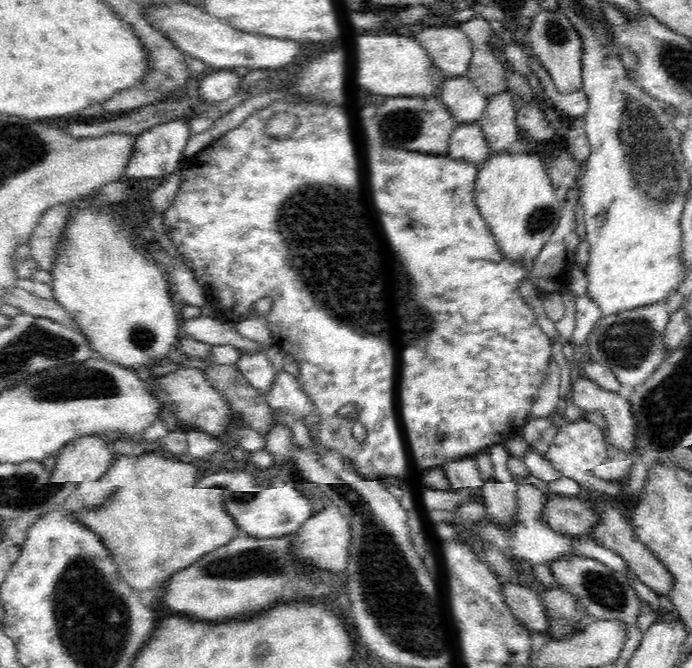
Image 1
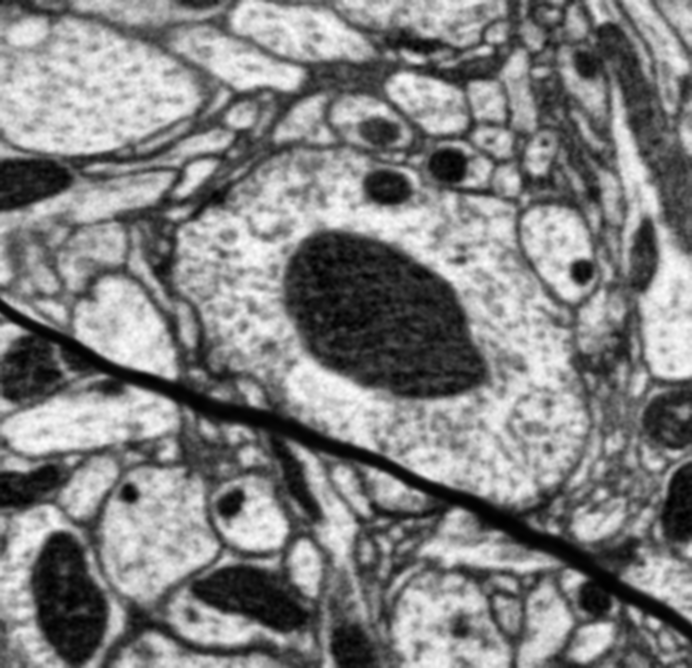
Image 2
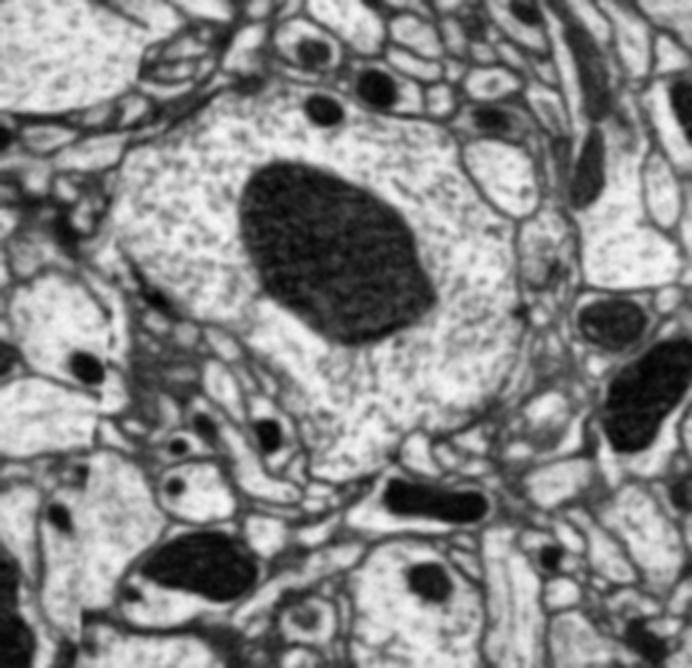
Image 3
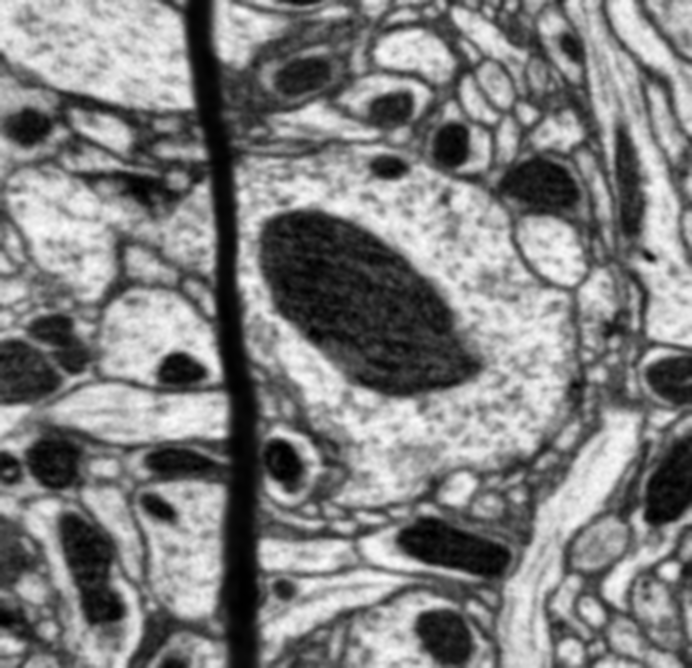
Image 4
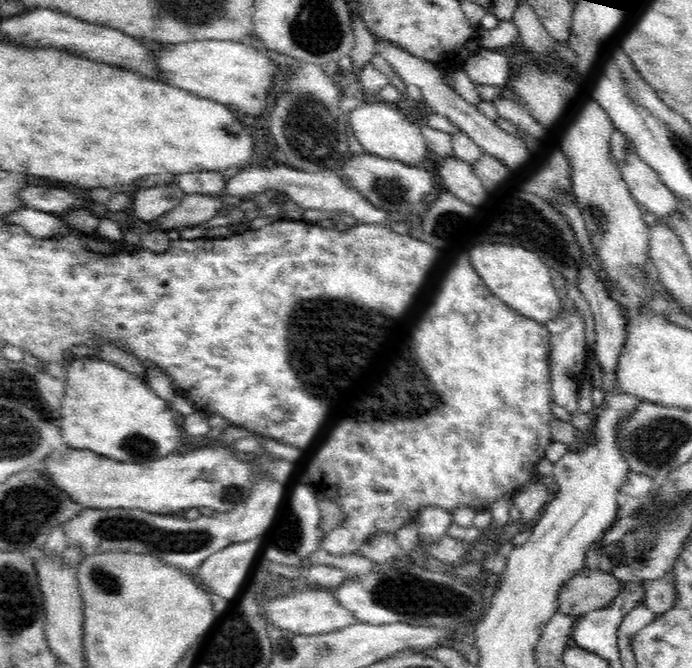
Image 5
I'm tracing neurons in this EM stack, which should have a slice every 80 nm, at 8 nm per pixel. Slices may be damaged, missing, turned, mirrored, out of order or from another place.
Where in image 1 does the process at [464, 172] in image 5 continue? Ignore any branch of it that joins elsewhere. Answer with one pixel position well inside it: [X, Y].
[460, 95]

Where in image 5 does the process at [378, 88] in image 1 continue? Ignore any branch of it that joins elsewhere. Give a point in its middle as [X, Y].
[383, 131]

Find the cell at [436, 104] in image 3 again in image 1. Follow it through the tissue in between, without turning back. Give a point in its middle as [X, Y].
[466, 141]

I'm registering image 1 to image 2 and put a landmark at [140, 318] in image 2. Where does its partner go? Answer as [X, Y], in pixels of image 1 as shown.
[133, 288]

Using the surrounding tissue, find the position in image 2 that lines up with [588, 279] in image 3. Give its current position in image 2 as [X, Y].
[663, 368]

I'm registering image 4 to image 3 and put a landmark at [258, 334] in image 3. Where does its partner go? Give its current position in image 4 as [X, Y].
[268, 350]

